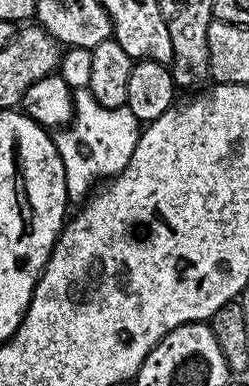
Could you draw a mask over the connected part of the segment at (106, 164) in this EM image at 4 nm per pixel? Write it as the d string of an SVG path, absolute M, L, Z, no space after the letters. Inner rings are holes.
M88 88L73 89L73 119L55 136L70 201L84 201L91 192L89 184L96 185L98 182L108 181L118 172L122 172L127 162L131 162L131 154L135 154L138 135L139 121L135 114L131 114L128 106L123 108L99 106L99 102L95 102Z

